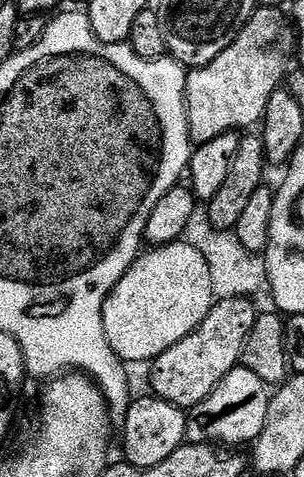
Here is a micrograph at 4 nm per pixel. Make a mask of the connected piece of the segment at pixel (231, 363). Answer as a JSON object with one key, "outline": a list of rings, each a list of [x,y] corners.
{"outline":[[[249,299],[216,300],[213,308],[207,313],[207,317],[203,317],[203,321],[190,335],[183,337],[183,341],[171,345],[167,353],[152,360],[153,372],[149,375],[149,383],[153,386],[150,387],[152,394],[182,409],[199,405],[199,401],[208,397],[215,389],[215,385],[219,385],[219,381],[223,381],[223,377],[227,377],[227,373],[231,373],[231,369],[235,369],[241,363],[241,351],[244,349],[248,334],[256,323],[258,314],[257,308]]]}

